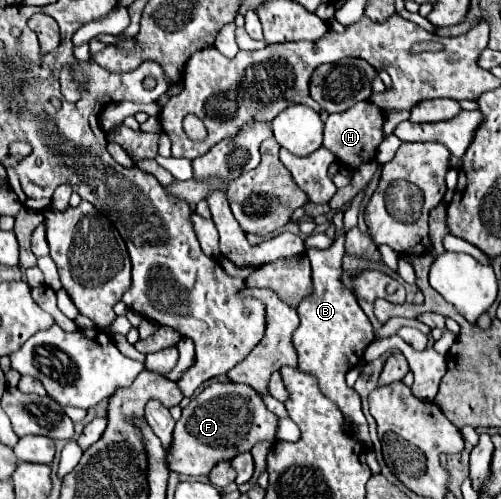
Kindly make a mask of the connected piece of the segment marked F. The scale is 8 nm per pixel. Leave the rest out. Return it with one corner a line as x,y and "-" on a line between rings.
210,383
184,409
174,429
168,465
182,475
208,475
212,467
224,459
252,451
256,443
276,443
278,417
268,411
260,393
246,383

